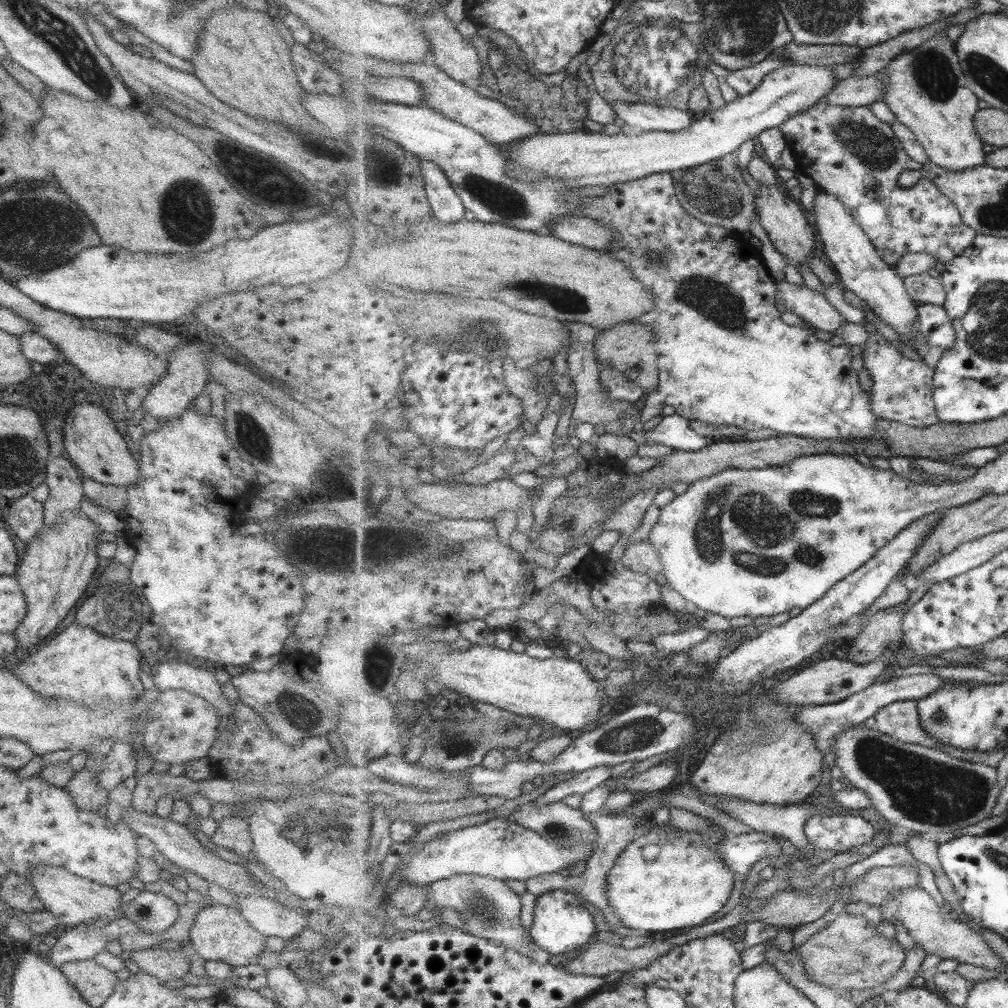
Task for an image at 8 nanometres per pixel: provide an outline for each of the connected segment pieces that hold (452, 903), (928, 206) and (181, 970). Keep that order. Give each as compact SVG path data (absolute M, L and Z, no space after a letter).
M455 876L427 885L427 898L430 900L430 905L437 910L448 907L458 910L466 933L495 941L498 945L513 948L532 958L537 952L537 946L522 923L522 896L515 894L506 883L487 876Z
M819 102L786 120L780 129L793 152L799 172L810 177L819 191L836 194L850 209L859 226L872 238L879 252L891 250L900 256L928 252L936 256L938 262L947 265L973 246L978 232L963 222L958 206L950 197L941 193L929 177L923 175L911 188L899 186L899 176L905 170L924 173L924 164L908 156L901 142L895 138L891 126L879 120L866 106L839 106Z
M158 947L124 952L124 957L135 962L139 970L160 981L183 978L189 972L189 957L183 950L164 950Z

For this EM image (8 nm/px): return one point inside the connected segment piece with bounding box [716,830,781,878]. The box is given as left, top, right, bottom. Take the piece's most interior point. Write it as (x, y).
(741, 852)

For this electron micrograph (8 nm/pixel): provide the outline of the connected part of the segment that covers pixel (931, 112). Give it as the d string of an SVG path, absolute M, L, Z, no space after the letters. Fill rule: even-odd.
M947 25L939 36L907 50L884 68L884 102L899 123L908 127L924 147L929 160L950 171L965 171L986 164L982 137L975 128L979 97L970 88L963 72L956 44L946 36Z

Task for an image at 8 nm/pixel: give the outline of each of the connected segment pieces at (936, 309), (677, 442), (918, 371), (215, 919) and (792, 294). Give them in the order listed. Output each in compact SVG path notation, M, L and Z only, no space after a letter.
M919 303L917 322L930 345L944 350L953 348L956 328L944 305Z
M674 413L663 418L658 426L644 433L645 438L655 443L661 443L674 451L701 451L716 442L712 437L699 436L689 427L689 420Z
M873 323L861 324L868 332L868 339L863 346L862 358L866 368L873 378L871 388L871 403L875 415L879 419L897 421L917 428L927 428L937 425L940 420L934 402L934 374L923 361L915 361L903 357L901 352L890 342L888 331Z
M215 903L195 916L188 939L199 958L219 961L232 967L257 963L257 956L267 949L267 938L256 932L237 910Z
M777 279L776 284L778 308L779 300L782 300L785 311L794 312L815 329L835 332L848 323L824 294L819 294L803 284L795 286L786 279Z

